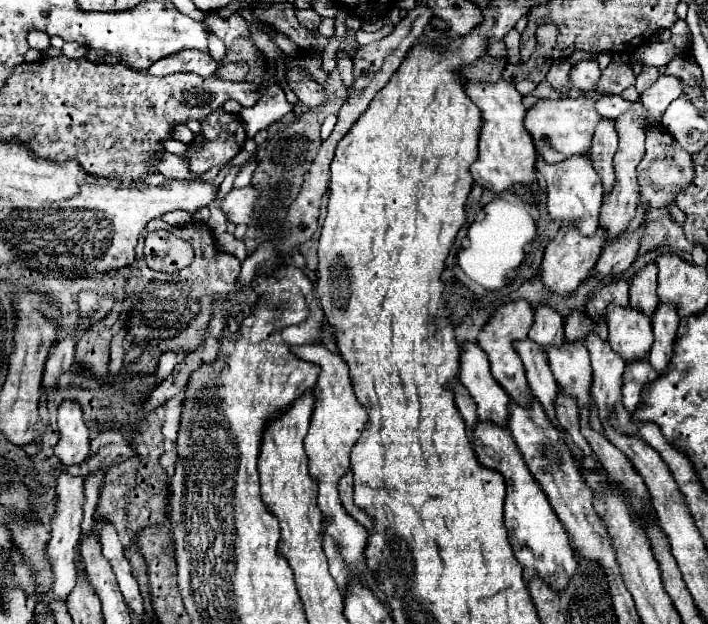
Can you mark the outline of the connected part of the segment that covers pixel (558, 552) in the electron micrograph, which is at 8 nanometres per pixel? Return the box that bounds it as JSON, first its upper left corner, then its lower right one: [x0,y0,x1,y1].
[470,421,578,589]

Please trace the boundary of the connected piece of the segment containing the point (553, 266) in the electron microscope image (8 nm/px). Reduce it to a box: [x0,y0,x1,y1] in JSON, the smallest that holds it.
[542,227,606,295]

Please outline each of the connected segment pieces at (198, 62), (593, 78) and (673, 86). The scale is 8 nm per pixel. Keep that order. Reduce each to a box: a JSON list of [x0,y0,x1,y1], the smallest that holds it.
[[148,49,218,77],[570,59,600,91],[640,75,682,125]]

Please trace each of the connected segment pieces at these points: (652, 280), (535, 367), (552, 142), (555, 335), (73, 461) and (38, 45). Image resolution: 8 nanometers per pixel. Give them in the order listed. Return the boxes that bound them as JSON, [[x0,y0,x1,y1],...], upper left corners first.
[[630,263,660,315],[514,337,558,425],[524,93,602,163],[528,303,564,349],[54,401,90,465],[28,31,50,51]]

